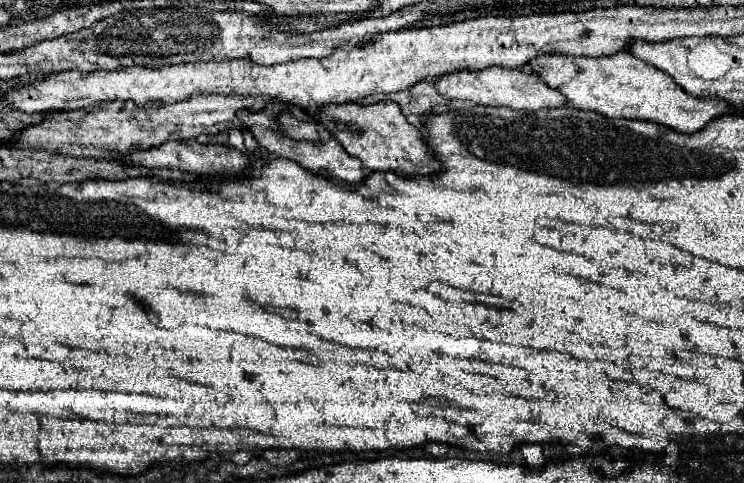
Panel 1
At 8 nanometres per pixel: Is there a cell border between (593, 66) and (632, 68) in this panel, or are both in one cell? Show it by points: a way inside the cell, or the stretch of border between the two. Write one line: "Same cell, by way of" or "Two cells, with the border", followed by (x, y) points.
Same cell, by way of (613, 68)

